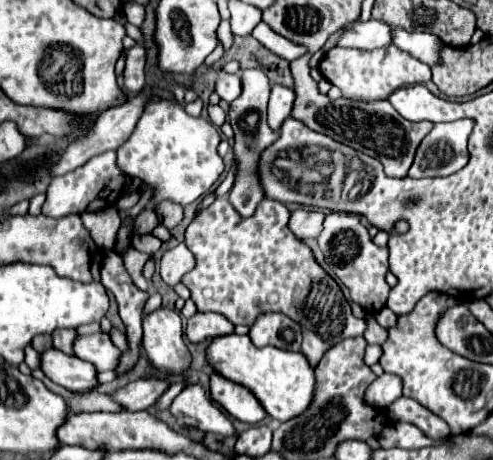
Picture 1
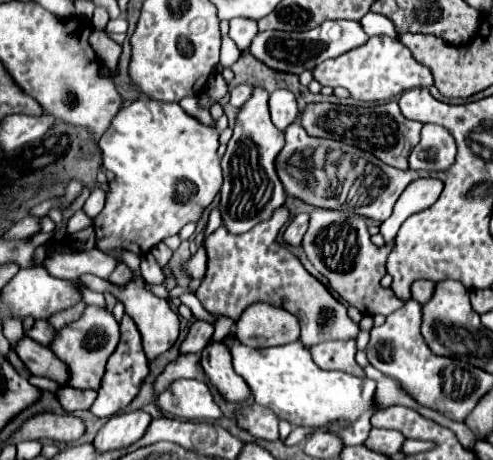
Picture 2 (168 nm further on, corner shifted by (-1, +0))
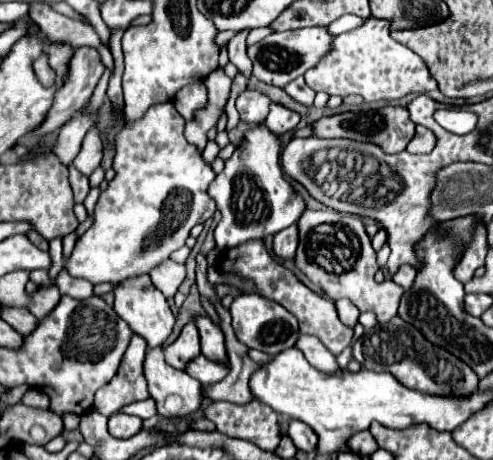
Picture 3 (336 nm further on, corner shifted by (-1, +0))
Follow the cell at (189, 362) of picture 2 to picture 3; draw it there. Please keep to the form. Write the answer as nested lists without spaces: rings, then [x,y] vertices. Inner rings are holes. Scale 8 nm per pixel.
[[[199,355],[191,363],[187,363],[185,373],[189,373],[191,377],[195,377],[201,385],[211,385],[211,383],[221,381],[229,373],[229,369],[225,365],[213,363],[213,361],[205,359],[203,355]]]

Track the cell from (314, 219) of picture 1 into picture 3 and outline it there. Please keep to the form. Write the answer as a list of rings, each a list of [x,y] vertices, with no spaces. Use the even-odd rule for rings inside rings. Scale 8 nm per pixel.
[[[293,223],[291,227],[287,227],[275,235],[273,251],[275,251],[275,255],[279,255],[283,259],[291,259],[291,257],[295,257],[297,243],[299,243],[299,229]]]

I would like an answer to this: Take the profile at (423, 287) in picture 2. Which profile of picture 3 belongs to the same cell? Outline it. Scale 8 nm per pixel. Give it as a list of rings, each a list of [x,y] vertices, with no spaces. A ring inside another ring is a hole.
[[[403,265],[403,267],[401,267],[397,273],[395,273],[393,281],[395,281],[397,285],[401,285],[401,287],[407,291],[407,289],[411,289],[411,287],[413,287],[415,275],[417,275],[417,271],[415,271],[413,267],[409,267],[409,265]]]

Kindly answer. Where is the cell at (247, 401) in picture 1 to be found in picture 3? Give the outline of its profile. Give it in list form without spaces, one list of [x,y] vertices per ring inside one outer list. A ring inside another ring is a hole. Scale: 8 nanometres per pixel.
[[[197,317],[195,325],[199,329],[201,335],[201,351],[207,359],[213,359],[217,363],[227,363],[229,367],[229,357],[227,357],[227,349],[225,349],[225,335],[223,331],[213,325],[213,321],[209,317]]]

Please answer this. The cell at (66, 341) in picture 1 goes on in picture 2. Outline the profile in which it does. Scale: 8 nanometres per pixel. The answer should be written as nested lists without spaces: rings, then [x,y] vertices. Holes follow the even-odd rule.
[[[35,321],[33,323],[33,327],[31,329],[27,329],[25,331],[25,335],[27,337],[31,337],[33,341],[37,341],[37,343],[41,343],[41,345],[49,345],[51,343],[51,339],[55,337],[55,329],[47,323],[47,321]]]

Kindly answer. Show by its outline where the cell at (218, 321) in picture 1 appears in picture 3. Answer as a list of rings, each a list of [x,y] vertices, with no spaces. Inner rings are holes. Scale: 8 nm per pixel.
[[[187,323],[183,327],[179,339],[165,347],[165,361],[175,369],[183,369],[185,363],[191,361],[193,357],[197,357],[199,353],[201,353],[199,331],[197,331],[195,323]]]

